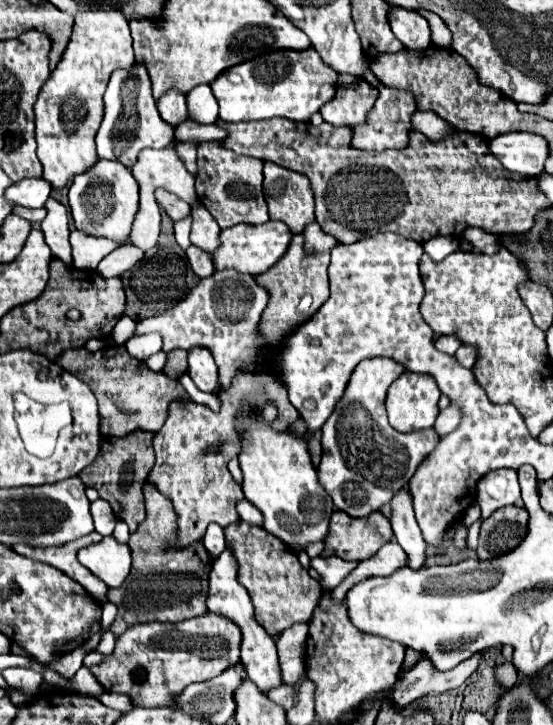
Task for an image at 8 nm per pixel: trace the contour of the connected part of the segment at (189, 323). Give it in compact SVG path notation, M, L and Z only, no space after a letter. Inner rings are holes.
M234 269L216 271L212 277L202 279L192 293L180 305L174 309L168 309L166 313L146 319L136 325L136 333L160 333L162 335L162 351L172 349L190 349L190 347L206 347L212 351L218 373L220 373L220 385L226 389L238 369L244 369L248 365L250 357L254 359L258 353L258 347L262 347L262 339L256 335L258 319L268 303L268 293L256 285L252 275L242 275Z

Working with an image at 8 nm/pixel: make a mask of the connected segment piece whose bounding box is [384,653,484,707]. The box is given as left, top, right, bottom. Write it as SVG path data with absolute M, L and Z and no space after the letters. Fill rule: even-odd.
M474 653L450 671L438 671L432 661L428 661L428 657L422 657L412 671L400 675L396 685L390 687L384 697L392 697L396 705L406 707L416 699L426 697L428 693L444 693L448 689L456 689L476 671L482 655L484 653Z

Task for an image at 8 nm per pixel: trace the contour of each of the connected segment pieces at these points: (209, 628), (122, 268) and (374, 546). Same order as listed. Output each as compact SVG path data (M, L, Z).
M214 613L182 623L144 623L116 637L116 649L96 667L92 675L106 691L126 693L140 707L172 705L172 697L186 685L208 681L240 659L240 629Z
M122 246L108 254L98 264L97 271L104 278L119 277L143 261L144 251L134 246Z
M342 511L332 513L330 533L324 539L322 557L342 557L346 561L364 561L390 543L394 537L390 521L384 513L376 511L368 517L352 519Z

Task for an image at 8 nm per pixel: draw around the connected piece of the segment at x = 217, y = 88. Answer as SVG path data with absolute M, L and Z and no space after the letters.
M312 47L306 51L284 49L272 51L224 71L212 83L212 91L220 105L220 119L228 123L272 117L310 121L310 117L336 95L336 81L338 73L330 69Z

